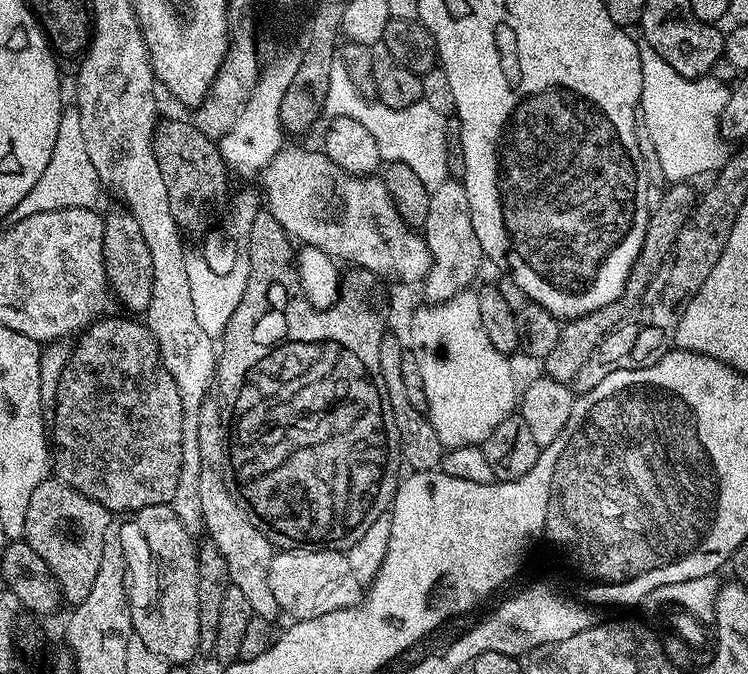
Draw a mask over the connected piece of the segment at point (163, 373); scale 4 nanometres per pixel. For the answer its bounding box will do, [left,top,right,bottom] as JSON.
[50,316,184,514]

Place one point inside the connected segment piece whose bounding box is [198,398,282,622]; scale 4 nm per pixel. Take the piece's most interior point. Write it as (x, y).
(248, 553)

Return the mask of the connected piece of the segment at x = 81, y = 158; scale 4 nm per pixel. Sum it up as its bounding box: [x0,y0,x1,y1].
[7,117,102,226]

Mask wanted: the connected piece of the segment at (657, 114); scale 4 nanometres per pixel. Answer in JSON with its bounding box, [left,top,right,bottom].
[640,44,730,182]

